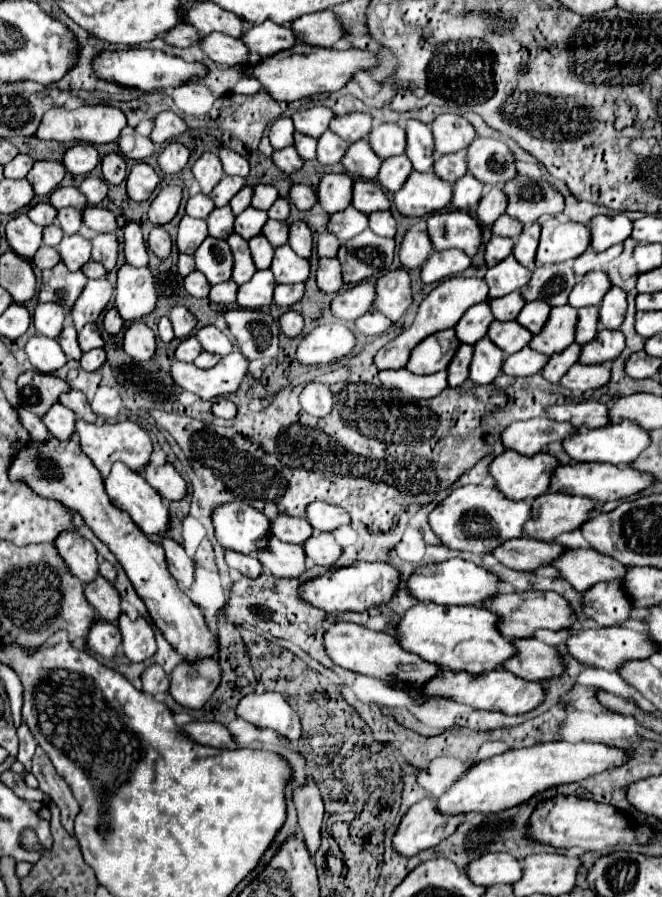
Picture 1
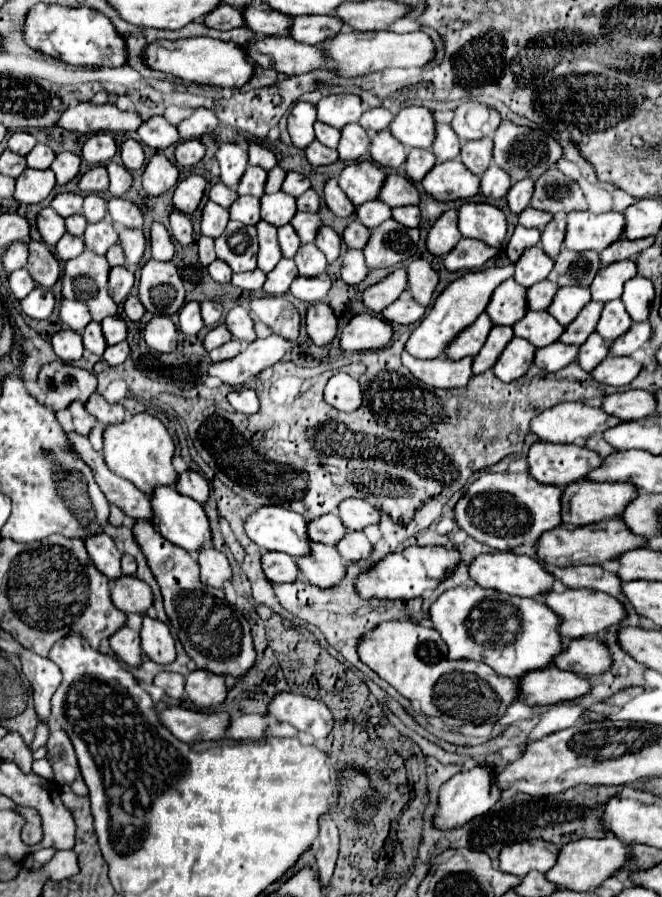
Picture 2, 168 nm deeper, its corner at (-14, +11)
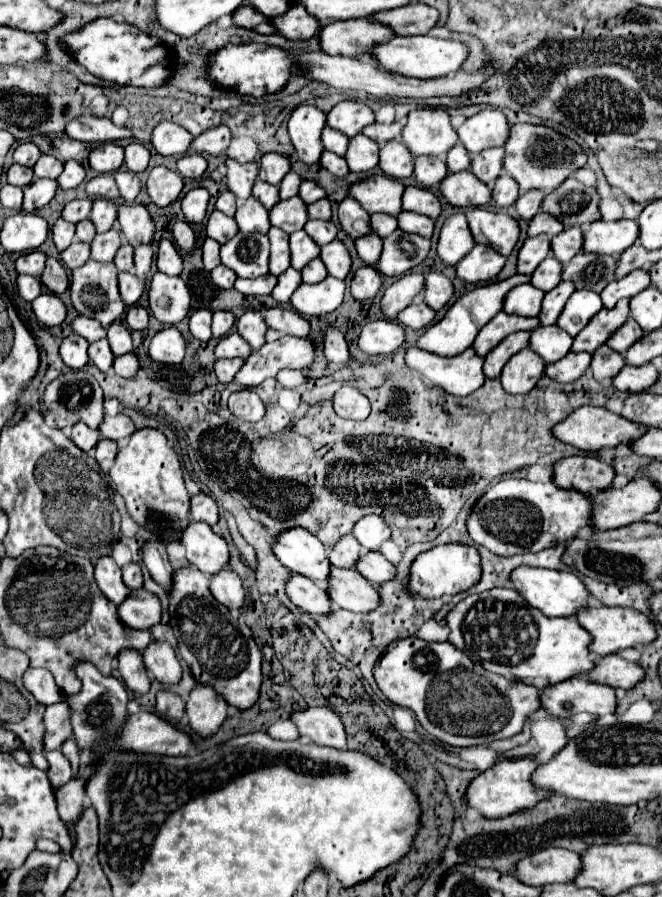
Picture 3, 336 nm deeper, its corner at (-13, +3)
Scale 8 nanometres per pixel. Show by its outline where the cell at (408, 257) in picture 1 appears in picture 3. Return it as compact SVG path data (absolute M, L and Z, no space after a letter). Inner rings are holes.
M463 212L453 214L445 220L441 234L439 234L439 244L437 244L437 254L445 264L457 266L463 256L471 252L475 246L475 240L469 232L469 224Z

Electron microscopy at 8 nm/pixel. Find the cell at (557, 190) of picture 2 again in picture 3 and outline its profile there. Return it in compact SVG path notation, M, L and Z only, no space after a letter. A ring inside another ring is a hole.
M567 178L557 190L549 192L541 210L553 214L557 220L569 226L591 224L601 218L597 190L581 184L575 178Z

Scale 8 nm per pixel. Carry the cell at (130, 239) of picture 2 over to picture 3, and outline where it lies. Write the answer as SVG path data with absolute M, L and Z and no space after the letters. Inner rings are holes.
M139 246L139 248L135 248L135 276L139 280L147 280L149 270L151 270L151 262L153 262L153 250L151 250L151 246Z

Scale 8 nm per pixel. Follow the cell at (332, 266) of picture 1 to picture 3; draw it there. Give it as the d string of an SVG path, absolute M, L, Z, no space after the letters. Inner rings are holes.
M361 266L351 280L351 294L357 300L371 300L381 290L381 274L373 266Z

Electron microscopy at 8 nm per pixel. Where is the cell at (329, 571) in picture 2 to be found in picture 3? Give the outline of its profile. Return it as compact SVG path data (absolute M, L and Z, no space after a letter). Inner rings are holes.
M333 568L327 590L331 600L349 612L373 612L381 604L377 590L357 570Z

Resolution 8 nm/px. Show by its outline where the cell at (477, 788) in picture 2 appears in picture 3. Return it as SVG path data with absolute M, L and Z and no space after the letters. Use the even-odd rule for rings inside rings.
M531 758L497 762L493 768L481 772L477 776L477 780L473 780L469 784L469 790L467 790L469 806L477 808L487 818L505 818L505 816L511 816L513 812L521 812L525 808L533 808L535 804L539 804L547 796L553 796L553 792L533 786L531 774L533 774L533 770L537 766L539 766L539 762L535 762Z

